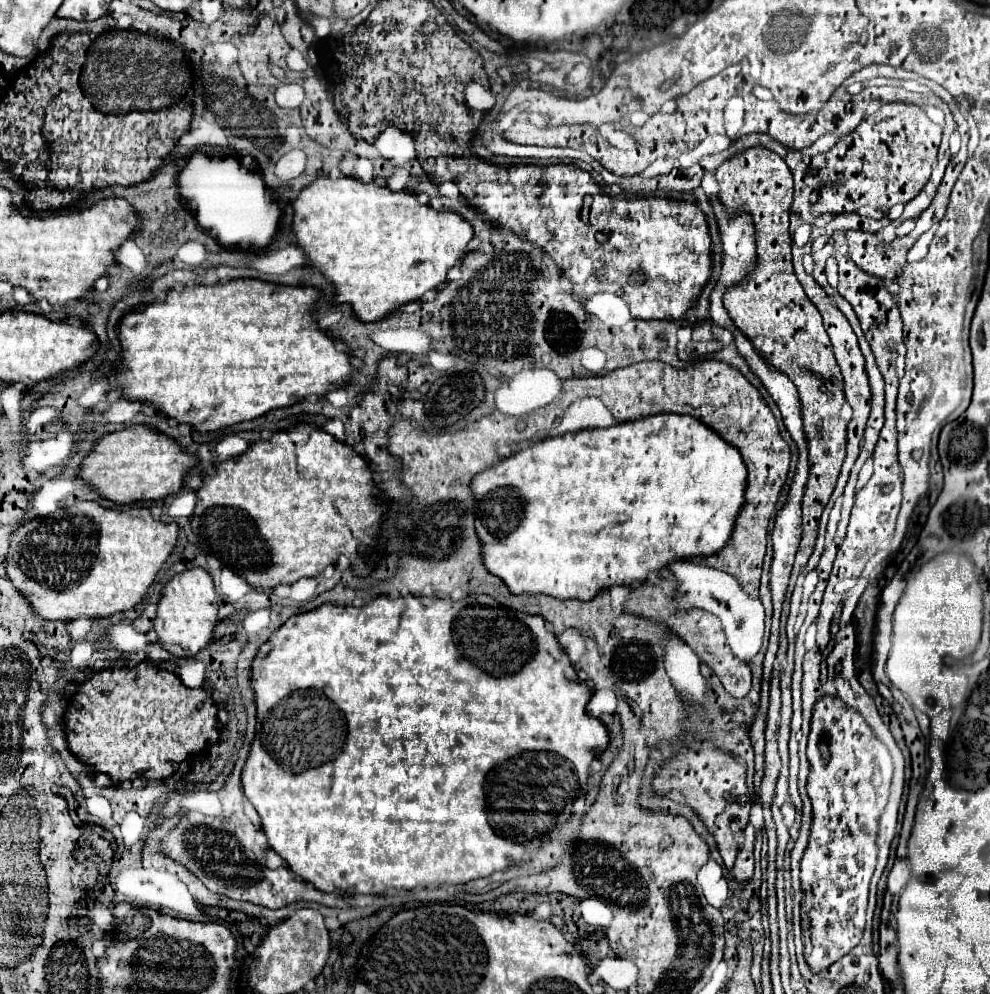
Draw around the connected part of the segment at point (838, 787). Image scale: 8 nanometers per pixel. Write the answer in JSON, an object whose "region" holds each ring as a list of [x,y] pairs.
{"region":[[[823,696],[813,706],[807,760],[811,766],[807,776],[807,794],[811,798],[813,822],[807,848],[799,862],[799,878],[803,888],[801,926],[805,938],[809,938],[811,942],[811,950],[805,956],[805,962],[809,964],[813,974],[819,974],[827,970],[835,960],[849,954],[861,940],[865,926],[869,882],[877,866],[879,816],[889,798],[893,764],[887,746],[873,734],[863,716],[855,708],[847,706],[845,702],[833,696]]]}

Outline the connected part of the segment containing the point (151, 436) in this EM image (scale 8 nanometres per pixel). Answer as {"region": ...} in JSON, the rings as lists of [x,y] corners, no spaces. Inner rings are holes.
{"region":[[[127,426],[123,430],[101,436],[91,452],[83,458],[79,478],[93,486],[103,498],[115,504],[131,504],[139,500],[161,500],[175,494],[183,476],[197,464],[197,458],[185,454],[177,442],[147,426]]]}

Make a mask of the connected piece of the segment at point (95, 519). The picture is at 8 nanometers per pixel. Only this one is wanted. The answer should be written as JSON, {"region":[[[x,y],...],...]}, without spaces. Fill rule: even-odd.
{"region":[[[75,502],[45,518],[29,520],[11,534],[9,554],[3,558],[7,578],[13,588],[27,600],[43,620],[75,620],[75,618],[107,618],[137,606],[147,588],[153,584],[159,568],[165,564],[177,542],[177,524],[153,520],[147,508],[103,508],[97,502]]]}

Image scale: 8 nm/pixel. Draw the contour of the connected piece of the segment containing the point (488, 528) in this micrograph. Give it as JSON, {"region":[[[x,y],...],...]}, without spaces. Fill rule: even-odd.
{"region":[[[655,414],[639,418],[633,422],[621,422],[609,428],[565,432],[555,438],[545,438],[527,448],[513,452],[509,458],[503,458],[495,466],[479,472],[471,480],[471,494],[475,498],[475,532],[483,550],[483,564],[495,576],[499,576],[511,594],[547,594],[559,600],[591,600],[599,590],[605,590],[613,584],[629,586],[633,582],[643,582],[651,570],[661,570],[667,562],[675,558],[693,558],[693,556],[711,556],[725,546],[733,532],[735,518],[743,506],[745,486],[747,486],[747,468],[741,460],[741,454],[735,446],[727,444],[719,434],[707,428],[703,422],[693,416],[679,414]]]}

